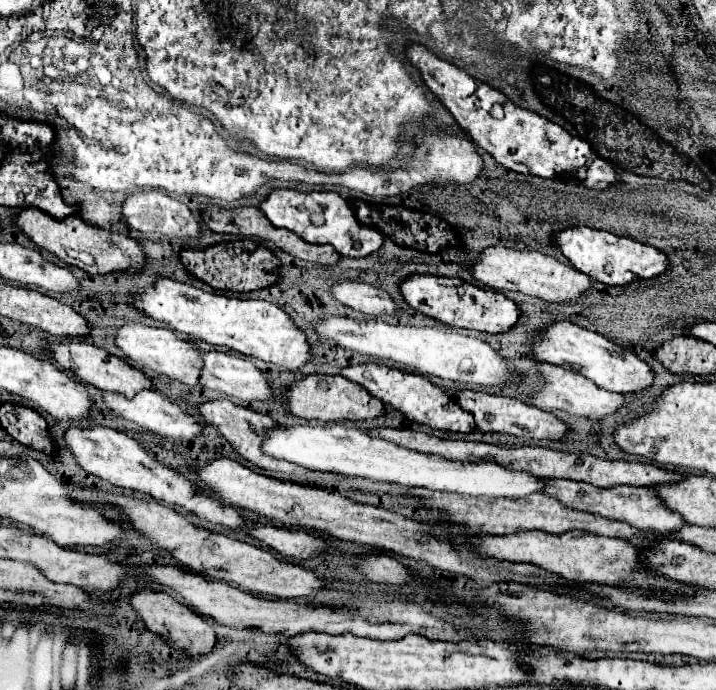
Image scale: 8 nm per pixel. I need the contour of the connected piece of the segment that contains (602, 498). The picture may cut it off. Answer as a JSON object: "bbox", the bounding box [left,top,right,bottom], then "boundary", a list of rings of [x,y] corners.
{"bbox":[543,479,685,535],"boundary":[[[543,479],[543,495],[551,495],[559,499],[559,503],[571,509],[595,513],[595,515],[615,519],[615,521],[625,521],[639,531],[655,531],[655,533],[667,535],[669,531],[685,525],[681,515],[667,511],[667,507],[663,507],[663,503],[659,501],[659,497],[651,489],[643,489],[643,487],[615,485],[615,487],[601,489],[589,483],[577,483],[577,481],[567,481],[567,479]]]}

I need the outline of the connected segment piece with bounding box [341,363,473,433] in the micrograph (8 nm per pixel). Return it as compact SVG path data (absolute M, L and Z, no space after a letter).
M379 363L347 365L341 369L341 375L353 383L359 383L361 387L365 387L373 397L377 397L381 403L397 409L409 421L415 421L419 425L429 425L433 429L445 429L445 431L461 431L461 433L473 431L471 415L461 411L447 391L435 387L421 375L413 375L413 373L395 369L395 367L387 367L387 365L379 365Z

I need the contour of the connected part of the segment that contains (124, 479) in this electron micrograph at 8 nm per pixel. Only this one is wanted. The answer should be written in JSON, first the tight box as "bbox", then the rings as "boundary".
{"bbox":[63,425,243,529],"boundary":[[[69,425],[69,429],[63,433],[63,439],[65,439],[69,451],[73,453],[73,457],[77,459],[77,463],[87,473],[93,473],[93,475],[109,481],[111,485],[147,493],[147,495],[155,497],[157,501],[165,501],[167,505],[177,503],[183,509],[187,509],[189,513],[205,517],[211,523],[225,525],[229,529],[237,529],[237,527],[243,525],[243,517],[235,511],[235,507],[223,505],[223,503],[219,503],[219,501],[215,501],[207,495],[197,493],[197,489],[193,487],[191,481],[187,481],[183,475],[175,473],[173,469],[165,467],[161,461],[157,461],[155,457],[145,453],[145,449],[123,431],[103,427],[103,425],[97,425],[97,427],[91,427],[91,429]]]}

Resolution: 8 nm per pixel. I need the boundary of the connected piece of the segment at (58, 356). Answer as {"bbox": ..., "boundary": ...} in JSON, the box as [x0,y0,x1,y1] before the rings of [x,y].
{"bbox":[43,341,151,397],"boundary":[[[43,341],[45,351],[67,371],[73,371],[75,377],[79,377],[85,383],[95,385],[97,389],[103,391],[117,391],[123,393],[125,397],[133,397],[137,391],[141,389],[151,389],[151,381],[135,367],[131,367],[129,363],[125,363],[123,359],[107,353],[105,349],[99,349],[95,345],[89,343],[57,343],[57,341]]]}

